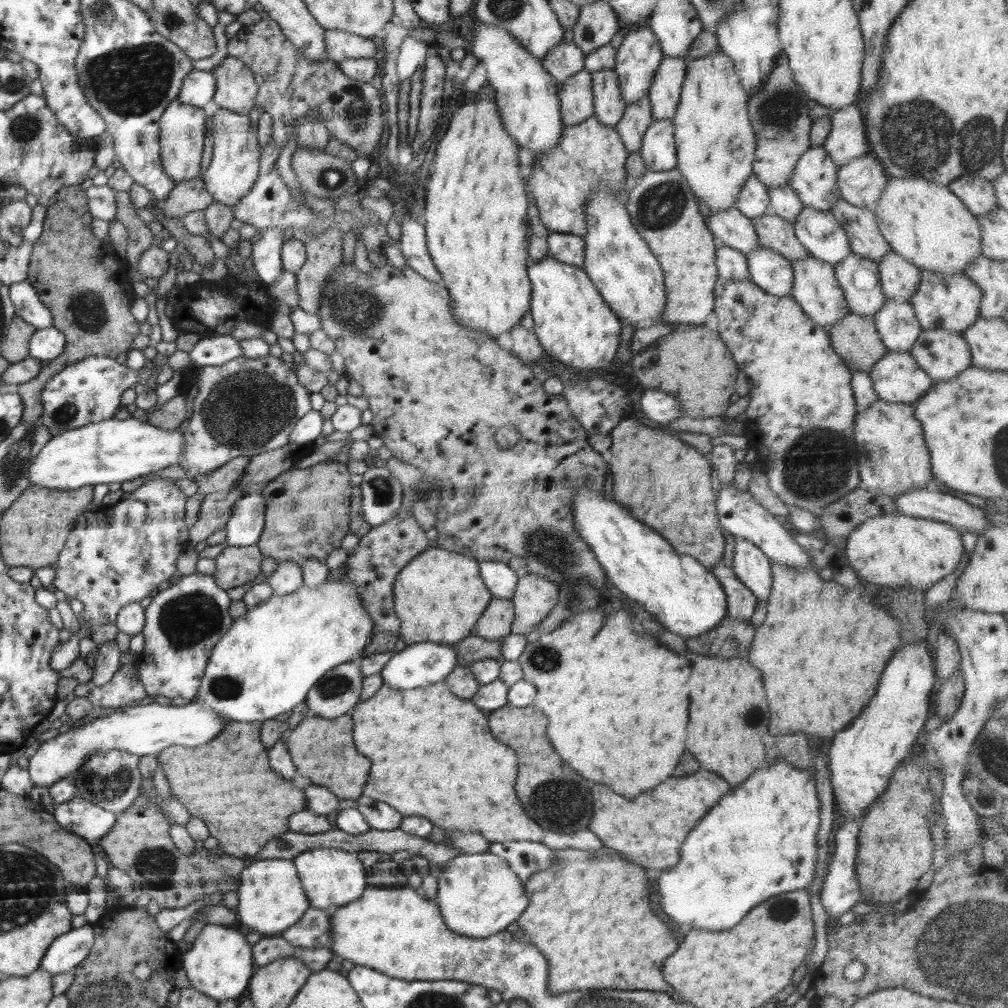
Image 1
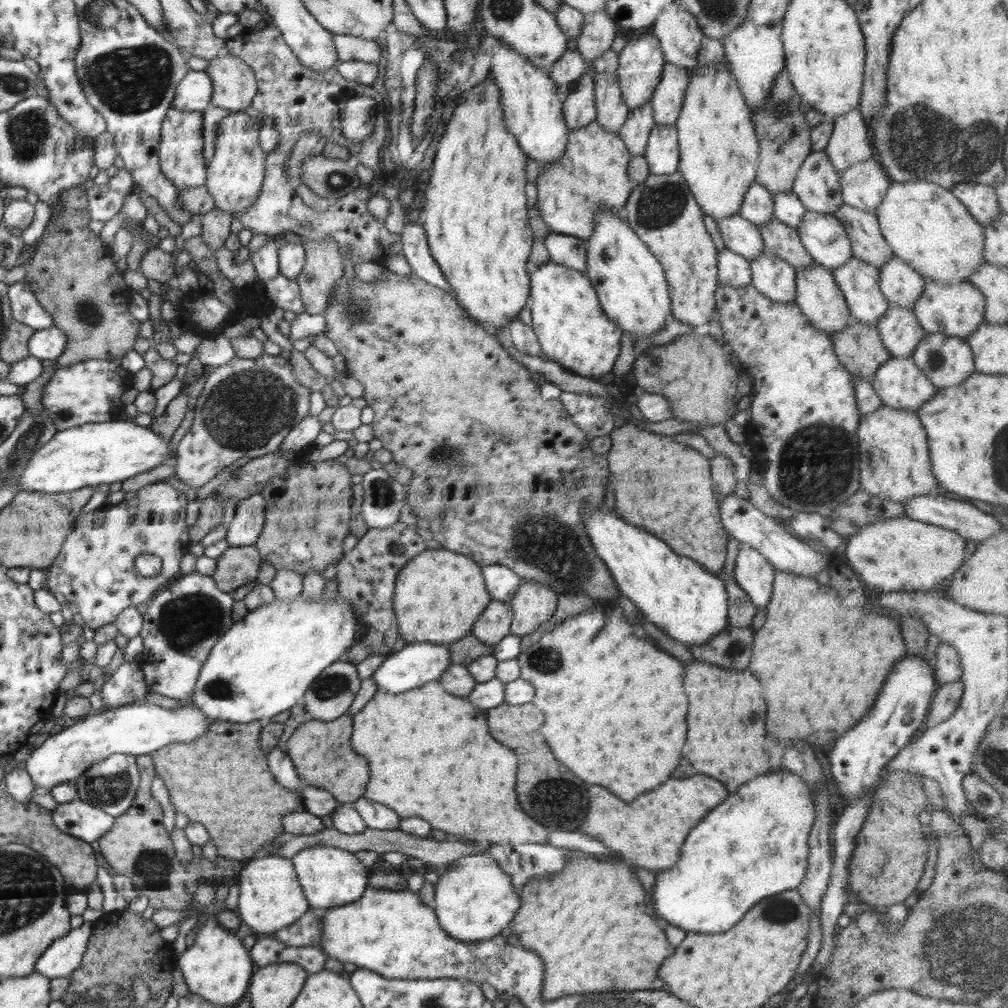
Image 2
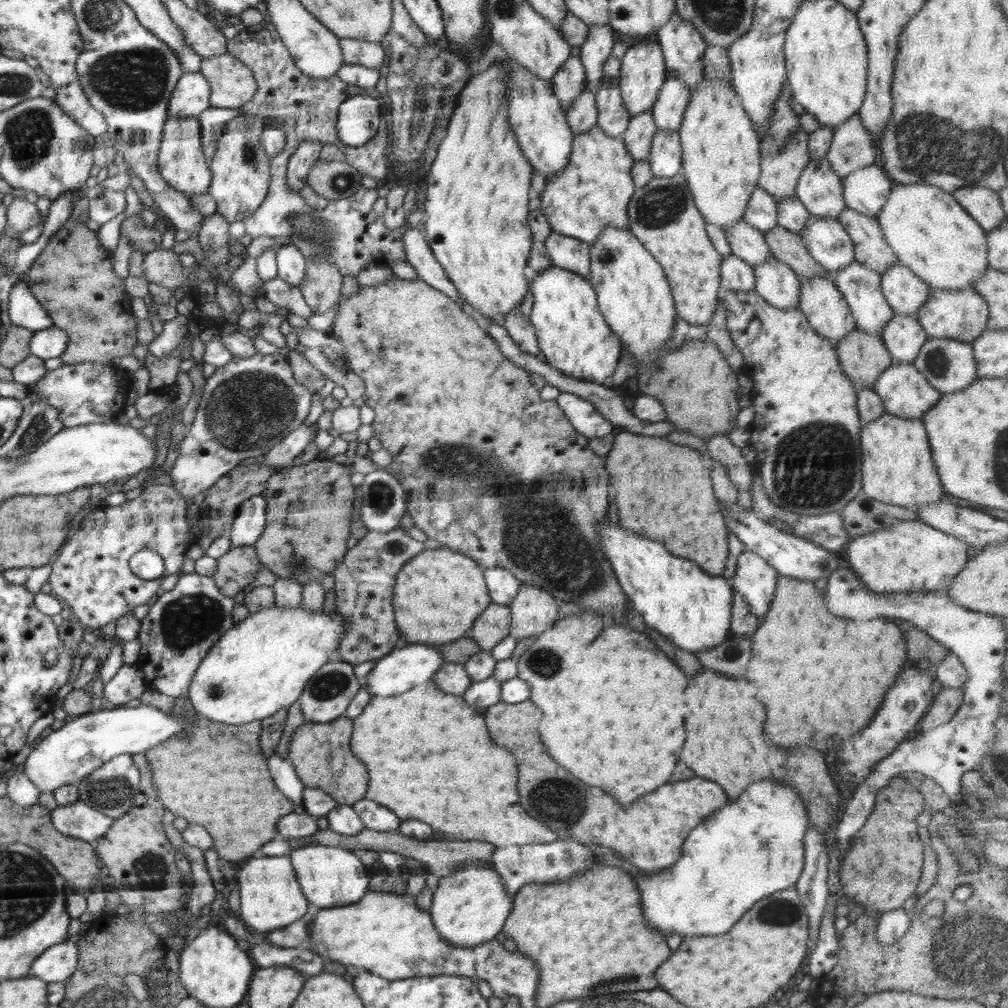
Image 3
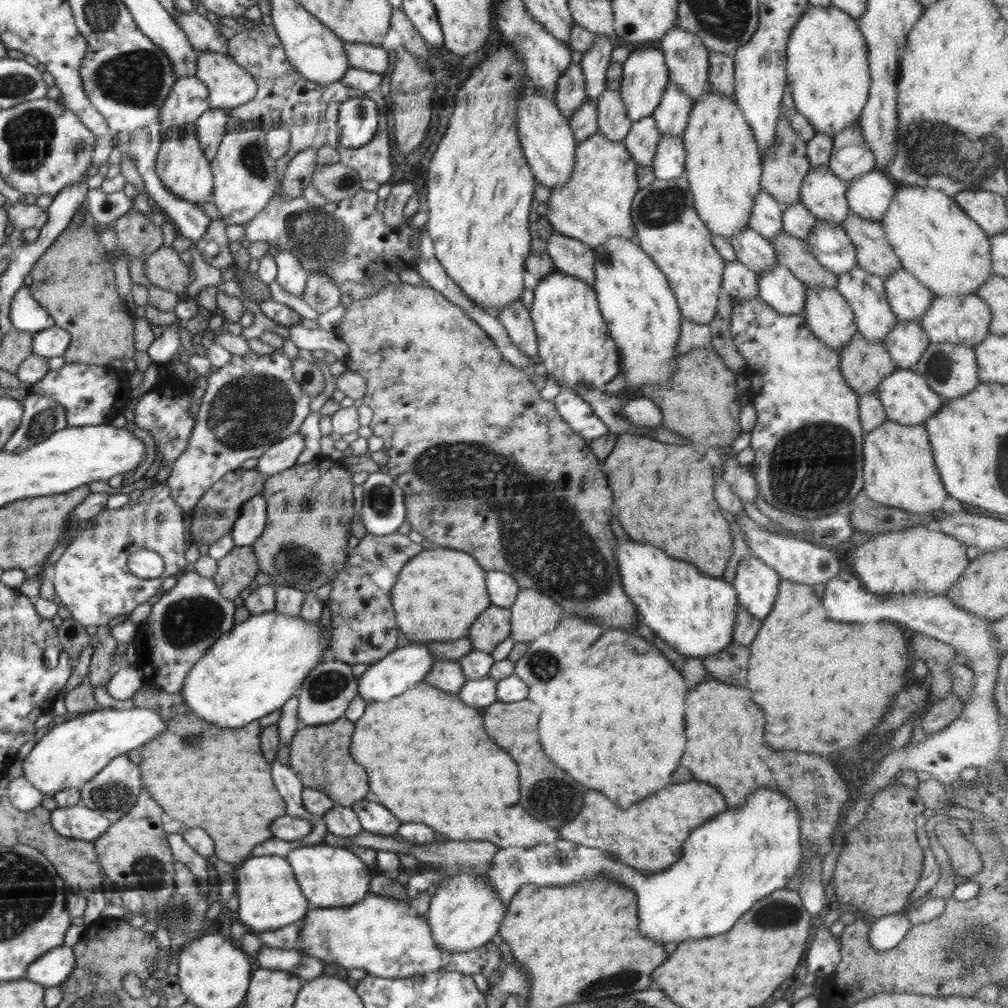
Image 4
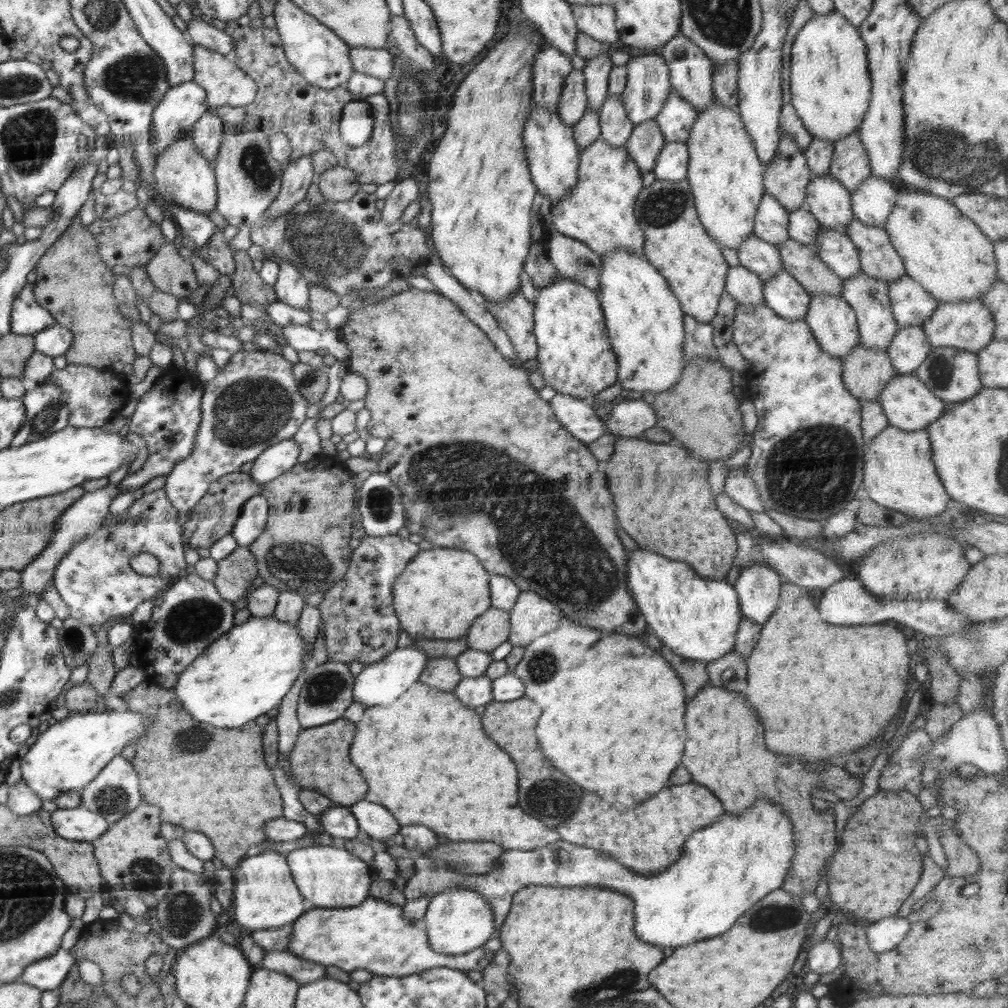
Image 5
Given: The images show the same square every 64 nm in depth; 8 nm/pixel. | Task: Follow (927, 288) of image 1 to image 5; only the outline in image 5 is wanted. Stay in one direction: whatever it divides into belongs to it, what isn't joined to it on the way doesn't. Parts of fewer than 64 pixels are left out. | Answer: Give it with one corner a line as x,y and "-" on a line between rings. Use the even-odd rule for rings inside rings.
981,299
968,302
938,301
932,317
922,324
922,328
932,347
952,347
978,354
988,346
988,342
992,341
994,320
992,313
983,305

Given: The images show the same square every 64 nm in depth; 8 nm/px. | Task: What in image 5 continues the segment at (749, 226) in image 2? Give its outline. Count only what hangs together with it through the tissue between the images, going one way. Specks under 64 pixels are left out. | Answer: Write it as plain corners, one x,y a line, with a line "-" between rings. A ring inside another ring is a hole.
754,234
736,248
740,264
758,275
761,281
774,278
782,269
779,248

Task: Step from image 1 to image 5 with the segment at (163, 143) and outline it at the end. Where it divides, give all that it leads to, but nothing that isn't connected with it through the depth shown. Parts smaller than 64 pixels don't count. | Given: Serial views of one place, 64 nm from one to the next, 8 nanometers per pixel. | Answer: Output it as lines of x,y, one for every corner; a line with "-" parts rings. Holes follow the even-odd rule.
189,134
173,142
157,157
153,170
155,187
159,191
161,205
170,202
179,204
184,208
191,208
200,214
208,215
215,210
217,201
217,186
215,172
208,165
209,160
196,150

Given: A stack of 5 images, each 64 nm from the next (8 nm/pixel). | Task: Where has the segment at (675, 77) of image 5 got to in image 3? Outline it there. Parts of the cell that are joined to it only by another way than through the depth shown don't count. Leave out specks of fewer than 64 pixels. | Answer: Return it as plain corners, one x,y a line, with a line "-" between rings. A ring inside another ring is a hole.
677,11
654,36
663,52
668,71
675,71
690,91
705,78
703,56
707,44
702,35

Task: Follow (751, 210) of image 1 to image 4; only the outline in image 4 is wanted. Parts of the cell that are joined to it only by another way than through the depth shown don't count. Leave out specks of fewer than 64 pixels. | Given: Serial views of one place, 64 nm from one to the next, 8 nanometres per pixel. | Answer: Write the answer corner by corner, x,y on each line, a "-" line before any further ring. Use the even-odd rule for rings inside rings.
760,191
752,207
749,226
769,241
783,231
783,208
771,194

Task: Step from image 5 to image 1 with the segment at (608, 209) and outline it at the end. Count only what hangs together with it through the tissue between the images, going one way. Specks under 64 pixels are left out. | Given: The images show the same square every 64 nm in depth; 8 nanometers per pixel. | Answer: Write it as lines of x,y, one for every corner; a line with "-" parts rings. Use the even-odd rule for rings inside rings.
592,116
575,126
564,126
557,145
548,152
541,152
540,155
536,154
532,174
529,180
526,181
526,188
527,186
531,188
532,194
535,195
537,200
536,206
544,226
551,232
584,237
587,233
585,206
589,202
591,194
599,186
609,186
611,190
623,186
623,182
627,178
624,165
626,160
628,160
629,154
616,129
600,124
596,116

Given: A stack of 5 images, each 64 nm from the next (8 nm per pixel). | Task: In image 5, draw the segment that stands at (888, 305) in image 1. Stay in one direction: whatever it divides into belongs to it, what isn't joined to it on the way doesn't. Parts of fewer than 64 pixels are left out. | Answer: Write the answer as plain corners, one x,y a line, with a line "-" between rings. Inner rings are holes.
900,327
886,348
898,375
915,374
915,370
928,357
932,346
922,327

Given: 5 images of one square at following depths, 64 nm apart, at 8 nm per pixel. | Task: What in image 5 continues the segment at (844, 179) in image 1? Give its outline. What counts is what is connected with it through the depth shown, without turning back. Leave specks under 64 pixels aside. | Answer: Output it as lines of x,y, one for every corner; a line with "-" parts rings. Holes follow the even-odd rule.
868,176
867,180
851,193
853,216
868,226
885,228
898,198
899,192
887,180

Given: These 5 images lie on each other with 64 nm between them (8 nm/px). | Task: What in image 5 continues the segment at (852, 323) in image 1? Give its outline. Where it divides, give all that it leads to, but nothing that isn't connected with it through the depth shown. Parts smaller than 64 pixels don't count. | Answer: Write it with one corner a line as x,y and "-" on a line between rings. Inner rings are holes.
862,342
842,363
844,387
861,403
879,401
880,393
897,375
887,351
864,347

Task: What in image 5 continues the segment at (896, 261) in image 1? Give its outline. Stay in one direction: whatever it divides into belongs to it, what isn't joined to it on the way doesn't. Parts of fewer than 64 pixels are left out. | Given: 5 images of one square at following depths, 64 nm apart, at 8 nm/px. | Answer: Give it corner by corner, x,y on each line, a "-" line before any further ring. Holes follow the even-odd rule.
906,274
889,283
888,296
899,328
922,327
938,305
938,301
919,282

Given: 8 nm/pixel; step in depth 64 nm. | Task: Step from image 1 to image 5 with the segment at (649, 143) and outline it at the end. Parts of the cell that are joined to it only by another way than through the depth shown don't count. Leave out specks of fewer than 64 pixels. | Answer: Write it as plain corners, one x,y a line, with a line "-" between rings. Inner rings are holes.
665,142
653,168
655,180
686,179
688,165
689,154
686,142

